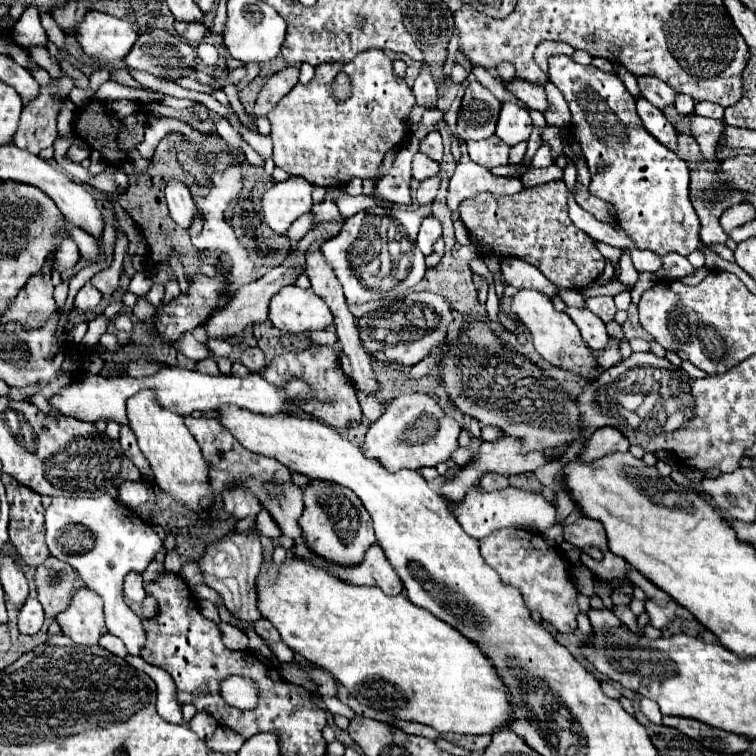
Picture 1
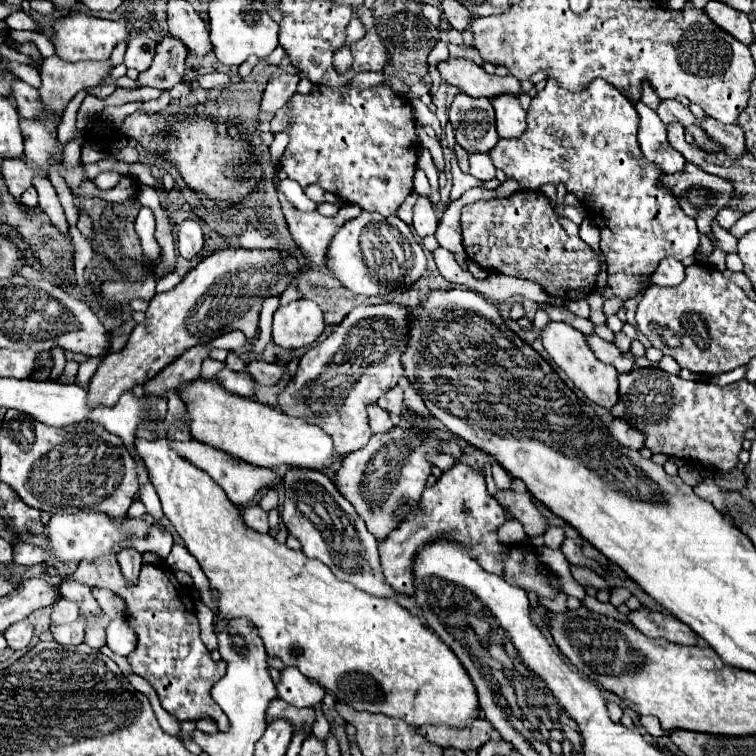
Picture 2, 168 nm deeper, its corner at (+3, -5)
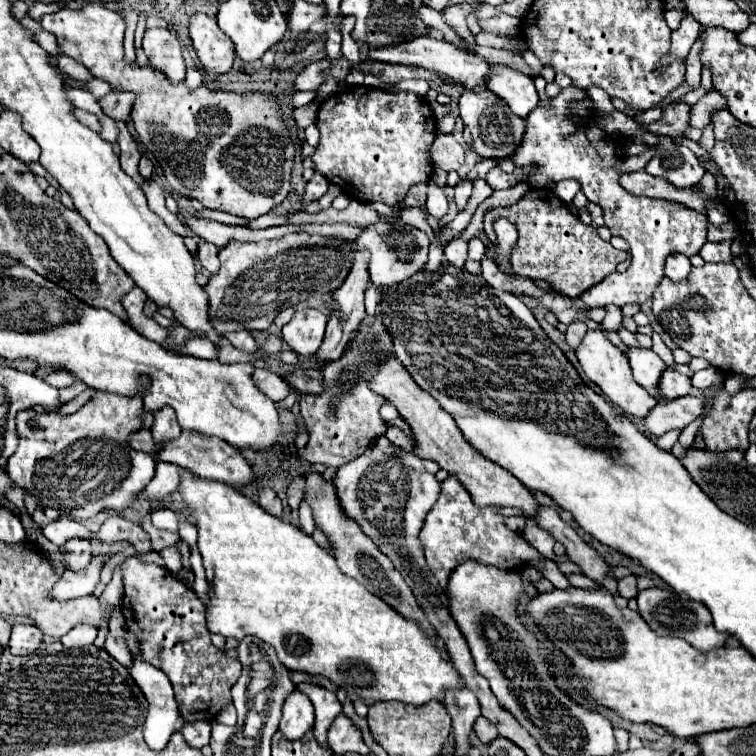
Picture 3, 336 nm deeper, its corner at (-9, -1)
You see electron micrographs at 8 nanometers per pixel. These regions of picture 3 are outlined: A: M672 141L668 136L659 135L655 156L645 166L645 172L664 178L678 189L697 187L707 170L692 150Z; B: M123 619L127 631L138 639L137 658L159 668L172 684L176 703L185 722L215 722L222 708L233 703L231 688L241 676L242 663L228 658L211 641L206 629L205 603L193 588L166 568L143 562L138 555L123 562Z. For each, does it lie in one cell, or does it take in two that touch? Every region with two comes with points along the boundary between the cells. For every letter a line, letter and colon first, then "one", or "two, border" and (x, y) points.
A: one
B: one

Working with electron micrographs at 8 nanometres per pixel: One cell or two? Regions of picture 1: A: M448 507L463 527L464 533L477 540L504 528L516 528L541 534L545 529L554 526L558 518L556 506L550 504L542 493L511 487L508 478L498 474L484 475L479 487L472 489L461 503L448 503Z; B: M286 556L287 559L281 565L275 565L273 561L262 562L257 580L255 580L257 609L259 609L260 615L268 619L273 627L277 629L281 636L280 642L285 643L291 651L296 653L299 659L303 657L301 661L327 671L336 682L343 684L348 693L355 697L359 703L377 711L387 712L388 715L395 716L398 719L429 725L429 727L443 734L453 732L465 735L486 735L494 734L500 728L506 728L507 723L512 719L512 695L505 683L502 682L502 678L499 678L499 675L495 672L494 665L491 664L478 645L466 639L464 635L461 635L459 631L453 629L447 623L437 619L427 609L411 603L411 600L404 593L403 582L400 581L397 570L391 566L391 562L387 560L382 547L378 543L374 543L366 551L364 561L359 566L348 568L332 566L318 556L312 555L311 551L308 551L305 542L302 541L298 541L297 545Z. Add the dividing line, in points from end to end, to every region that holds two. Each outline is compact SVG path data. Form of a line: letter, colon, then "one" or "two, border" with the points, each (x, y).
A: two, border (479, 486), (487, 491), (500, 490), (510, 486)
B: two, border (293, 551), (295, 555), (348, 582), (378, 586), (391, 595), (403, 593)

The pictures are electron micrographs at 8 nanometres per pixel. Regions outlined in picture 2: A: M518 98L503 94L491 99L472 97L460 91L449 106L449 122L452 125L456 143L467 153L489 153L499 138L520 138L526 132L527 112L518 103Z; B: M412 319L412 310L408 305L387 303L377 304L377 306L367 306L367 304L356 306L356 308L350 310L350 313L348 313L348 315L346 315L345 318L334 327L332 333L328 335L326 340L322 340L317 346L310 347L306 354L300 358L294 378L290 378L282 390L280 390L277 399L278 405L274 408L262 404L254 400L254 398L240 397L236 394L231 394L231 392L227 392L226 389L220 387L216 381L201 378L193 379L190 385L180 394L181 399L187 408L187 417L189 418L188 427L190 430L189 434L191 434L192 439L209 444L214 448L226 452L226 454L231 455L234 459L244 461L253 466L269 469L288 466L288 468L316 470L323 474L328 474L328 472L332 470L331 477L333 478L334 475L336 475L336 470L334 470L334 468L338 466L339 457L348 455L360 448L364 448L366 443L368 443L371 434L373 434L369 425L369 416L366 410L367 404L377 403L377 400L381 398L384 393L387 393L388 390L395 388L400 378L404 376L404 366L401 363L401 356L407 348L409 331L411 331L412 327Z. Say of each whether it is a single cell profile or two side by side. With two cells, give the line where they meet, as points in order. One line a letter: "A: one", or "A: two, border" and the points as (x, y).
A: two, border (491, 99), (496, 133), (499, 137)
B: two, border (277, 407), (289, 415), (301, 417), (323, 429), (331, 437), (333, 450), (339, 456)

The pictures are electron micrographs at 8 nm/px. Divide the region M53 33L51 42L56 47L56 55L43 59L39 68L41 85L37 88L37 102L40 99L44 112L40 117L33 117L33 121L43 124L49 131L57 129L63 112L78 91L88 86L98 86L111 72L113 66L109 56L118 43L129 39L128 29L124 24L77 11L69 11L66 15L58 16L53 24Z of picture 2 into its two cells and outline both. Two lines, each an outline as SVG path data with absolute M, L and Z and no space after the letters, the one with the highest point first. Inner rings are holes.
M69 11L66 15L58 16L53 24L53 33L51 42L56 47L56 55L64 62L71 63L109 60L118 43L129 39L128 29L124 24L77 11Z
M57 55L51 56L50 58L43 59L39 73L41 76L41 85L37 88L38 99L42 102L42 116L34 115L33 121L43 124L49 131L57 129L58 124L61 122L63 112L66 110L68 103L78 91L98 86L100 81L105 78L113 66L109 60L104 61L80 61L80 62L64 62Z

